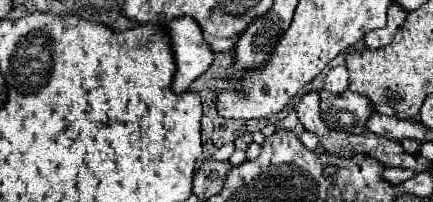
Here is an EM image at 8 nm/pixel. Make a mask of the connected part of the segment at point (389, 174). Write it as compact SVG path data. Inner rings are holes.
M386 168L382 172L382 180L386 180L392 186L398 186L398 184L402 184L404 180L408 180L412 176L416 176L414 170L402 170L402 168Z

